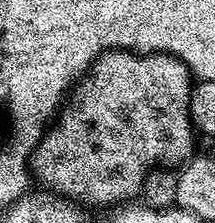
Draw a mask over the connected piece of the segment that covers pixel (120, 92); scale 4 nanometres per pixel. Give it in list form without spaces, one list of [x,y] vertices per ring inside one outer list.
[[[112,49],[104,51],[94,63],[91,64],[91,70],[75,84],[70,92],[69,98],[64,102],[61,110],[56,114],[53,122],[43,132],[41,141],[35,146],[35,151],[31,154],[29,164],[30,174],[40,183],[40,188],[54,193],[68,201],[74,200],[74,195],[84,195],[91,203],[115,203],[114,205],[123,205],[134,195],[138,196],[143,189],[143,183],[151,171],[156,170],[157,165],[163,169],[171,169],[176,165],[192,158],[196,154],[195,139],[197,132],[191,126],[191,90],[193,88],[193,76],[191,70],[187,68],[177,58],[176,55],[165,55],[162,53],[136,53],[134,51],[125,51],[122,49]]]

